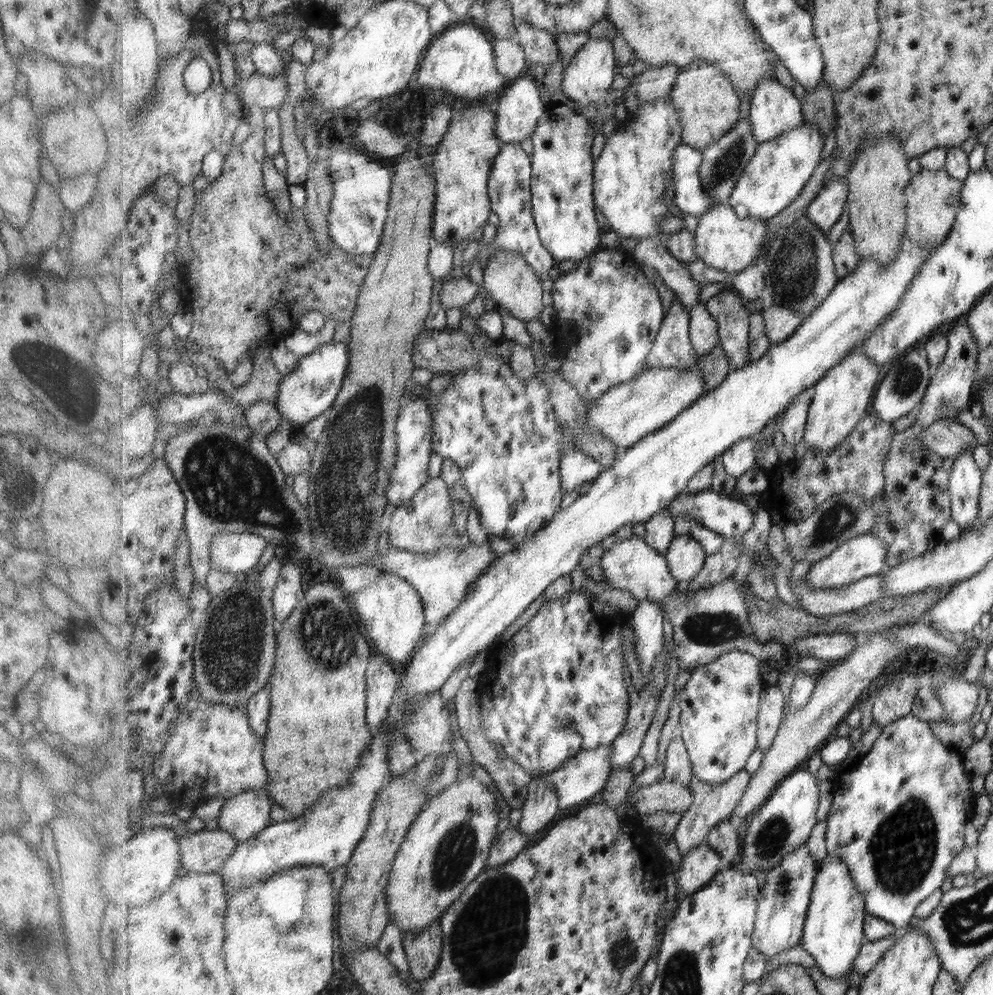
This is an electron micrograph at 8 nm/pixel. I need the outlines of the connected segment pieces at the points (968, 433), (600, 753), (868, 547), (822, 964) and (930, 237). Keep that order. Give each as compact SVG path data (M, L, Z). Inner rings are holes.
M939 420L919 435L920 444L942 458L955 459L964 452L973 452L977 446L973 432L956 420Z
M611 745L583 750L579 755L570 758L561 769L549 774L548 778L557 789L563 812L597 796L607 786L613 770L611 754Z
M864 533L835 549L824 560L820 560L811 566L807 573L807 581L811 587L819 589L834 589L850 585L854 582L859 582L862 578L884 574L890 569L887 565L887 554L889 554L890 547L875 535L871 533Z
M828 854L816 876L801 942L803 948L815 959L815 966L827 977L843 979L853 968L862 947L868 942L865 932L867 916L866 894L860 892L849 865L841 855Z
M921 168L911 177L910 185L906 188L908 222L905 234L915 243L921 243L923 247L933 247L933 250L943 244L954 229L957 210L962 201L963 186L964 181L951 177L947 169Z

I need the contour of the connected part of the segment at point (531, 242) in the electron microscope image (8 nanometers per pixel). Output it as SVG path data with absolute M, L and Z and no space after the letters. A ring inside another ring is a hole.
M503 143L501 152L495 157L489 178L488 191L492 211L499 217L499 226L491 243L487 244L479 254L479 264L481 264L482 269L487 267L487 261L491 259L491 253L497 251L497 247L503 247L503 249L509 249L509 251L519 251L525 257L525 261L535 269L535 272L541 278L546 278L547 274L553 270L553 266L558 264L551 251L547 250L547 247L542 243L535 222L532 166L531 154L527 154L521 148L521 143Z

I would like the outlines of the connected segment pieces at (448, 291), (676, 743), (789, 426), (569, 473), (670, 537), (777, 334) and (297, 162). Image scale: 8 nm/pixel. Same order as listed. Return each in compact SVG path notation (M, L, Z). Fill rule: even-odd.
M468 276L447 278L441 284L439 302L441 302L441 306L444 309L451 307L460 309L467 304L471 304L482 289L483 286L477 286Z
M675 737L668 744L665 760L664 782L675 782L687 787L691 786L693 779L693 766L684 738Z
M805 390L796 396L792 404L783 413L780 431L786 443L792 447L803 440L807 431L808 414L814 400L814 390Z
M579 446L569 447L562 456L561 482L565 492L580 490L581 484L594 481L604 472L604 466L595 458L588 456Z
M663 509L643 525L646 542L655 550L667 554L670 545L676 538L676 522L669 509Z
M775 304L765 310L763 315L765 331L767 337L771 338L771 344L786 341L807 317L791 307Z
M293 97L287 98L287 102L279 110L281 129L283 129L281 152L283 152L287 160L287 180L291 185L304 185L308 180L308 172L312 163L294 127L295 101Z

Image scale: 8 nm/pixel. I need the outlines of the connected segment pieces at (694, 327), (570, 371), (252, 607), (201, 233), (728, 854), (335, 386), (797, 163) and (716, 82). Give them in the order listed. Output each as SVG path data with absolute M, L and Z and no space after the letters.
M703 302L690 309L690 337L697 355L707 354L717 347L720 338L717 318L711 315L708 306Z
M599 248L591 256L578 261L575 269L563 272L553 281L552 285L553 307L557 312L558 318L555 321L555 326L549 328L550 333L554 336L555 348L557 350L556 357L564 359L564 364L557 370L567 382L573 382L575 389L582 395L586 403L593 403L603 395L607 395L614 386L622 385L624 382L632 381L640 374L647 370L647 356L658 338L658 332L662 328L662 322L666 317L665 306L661 302L661 294L657 290L657 286L652 280L647 278L647 274L643 272L643 265L637 264L633 259L631 252L626 252L623 248Z
M249 576L243 582L237 581L231 589L213 597L209 608L199 616L194 650L193 674L205 701L227 703L229 707L246 708L257 691L268 686L274 674L279 629L275 626L273 600L259 587L257 579Z
M251 102L244 107L244 116L246 120L253 126L253 133L251 137L247 139L243 144L233 147L229 152L225 164L224 175L214 181L208 181L206 186L200 191L196 192L196 205L191 217L191 246L193 247L191 253L191 264L188 268L189 276L189 288L191 288L190 298L192 306L192 328L186 337L185 348L191 354L211 353L214 359L217 359L221 369L227 370L231 373L239 363L241 359L247 356L247 352L253 346L255 349L258 347L267 347L276 344L277 342L283 342L295 329L300 328L300 320L303 318L303 314L311 312L311 310L322 312L327 320L337 320L337 322L351 321L355 310L358 306L358 298L362 284L366 281L367 273L372 265L372 255L353 255L347 253L343 248L339 247L337 243L334 243L333 249L329 253L325 253L317 239L315 239L315 231L311 229L311 223L309 223L309 217L307 217L307 211L305 206L297 208L293 206L291 213L283 213L278 204L274 204L268 196L267 187L265 186L265 177L263 177L264 164L266 160L265 153L265 132L267 132L267 122L265 116L267 116L267 109L259 106L257 102Z
M732 820L721 821L707 836L707 842L718 851L723 860L723 867L729 867L733 858L737 858L743 850L740 829Z
M327 342L311 354L300 357L297 370L284 375L279 390L279 408L285 420L288 419L291 432L303 431L303 427L311 420L322 417L335 405L341 390L343 380L349 370L349 342Z
M803 121L799 128L789 130L758 146L745 172L735 185L729 204L739 217L770 219L777 217L803 193L815 169L820 165L825 148L823 131Z
M695 60L679 73L670 100L679 109L683 143L703 150L717 142L739 122L741 116L741 97L731 81L719 67L709 65L703 60Z

